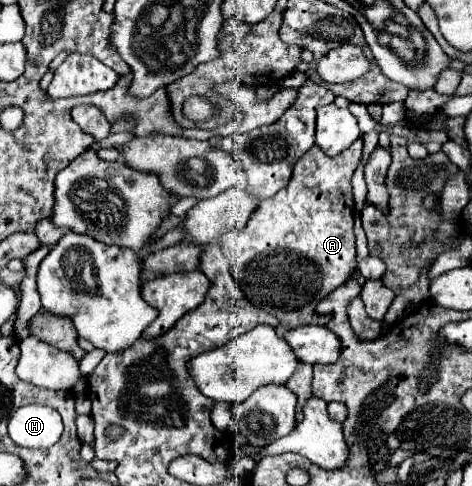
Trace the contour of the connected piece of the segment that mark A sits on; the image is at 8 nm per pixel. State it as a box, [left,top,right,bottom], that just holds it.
[219,139,361,337]

